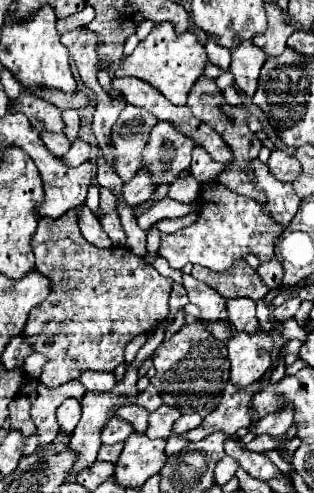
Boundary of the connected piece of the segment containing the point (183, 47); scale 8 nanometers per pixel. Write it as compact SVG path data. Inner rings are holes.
M166 21L166 23L154 25L150 35L138 43L138 47L130 57L126 57L126 61L122 63L122 69L116 71L116 77L144 79L150 85L154 85L174 105L186 105L186 95L194 85L196 77L202 75L206 61L208 57L206 57L204 45L198 41L196 33L184 31L182 35L178 35L174 27Z

